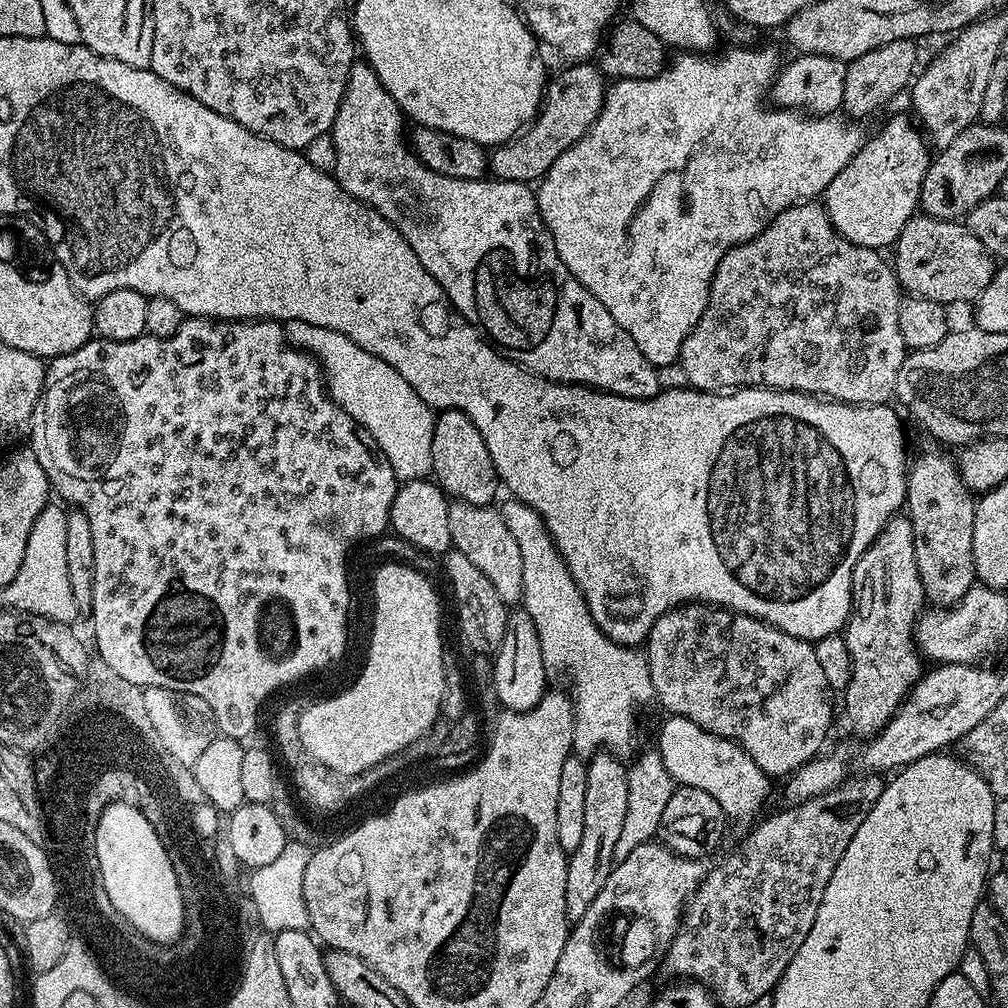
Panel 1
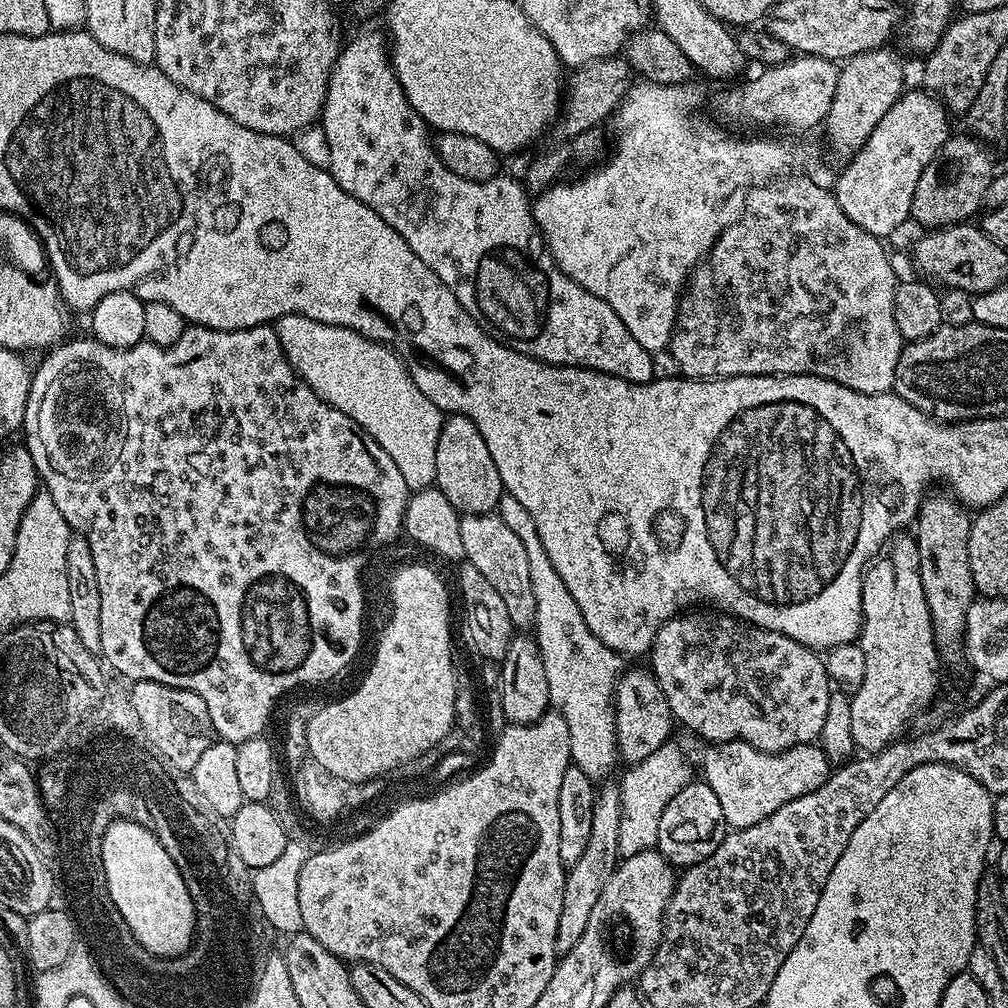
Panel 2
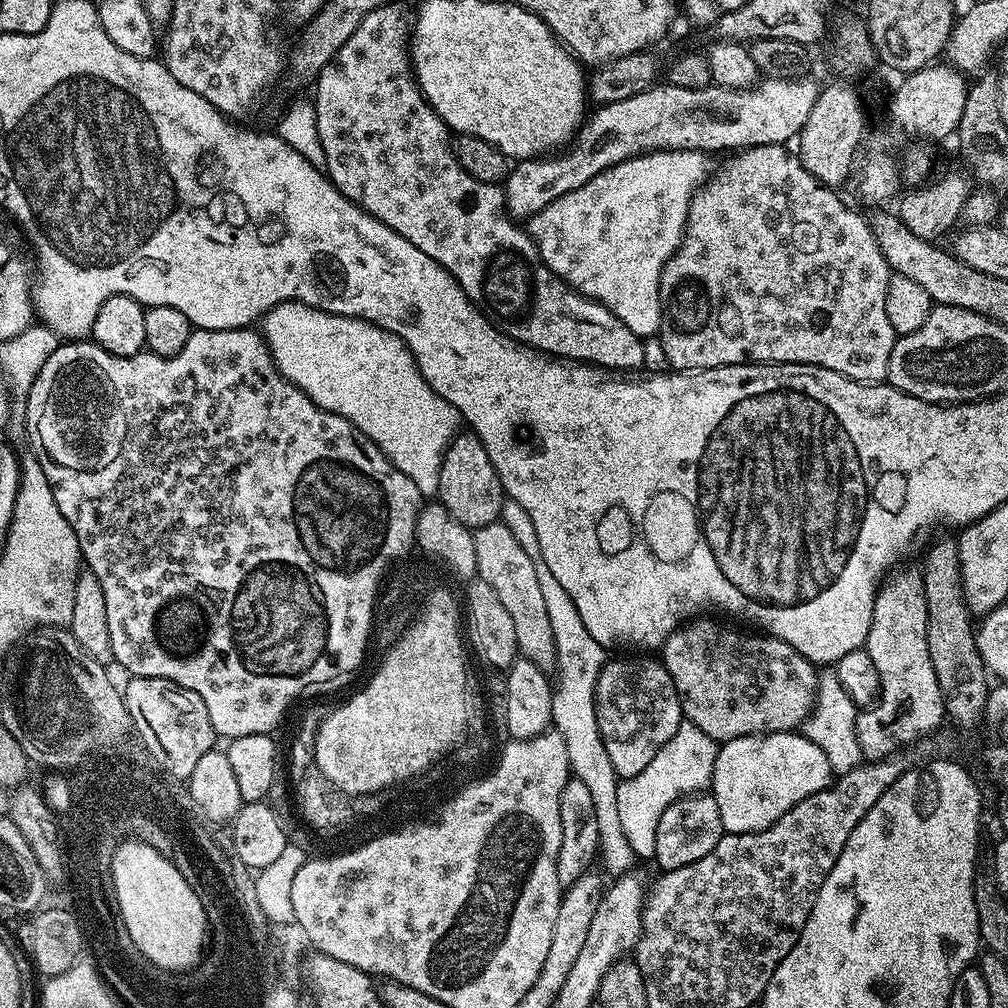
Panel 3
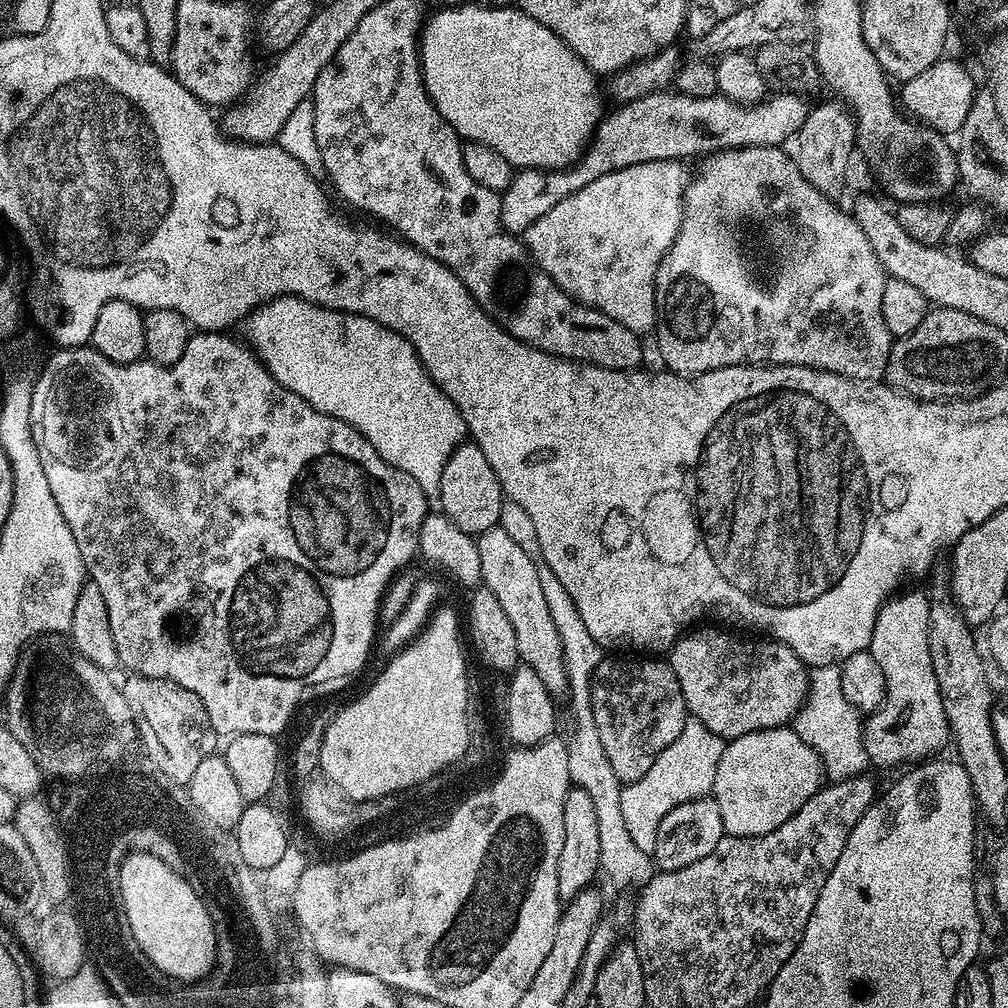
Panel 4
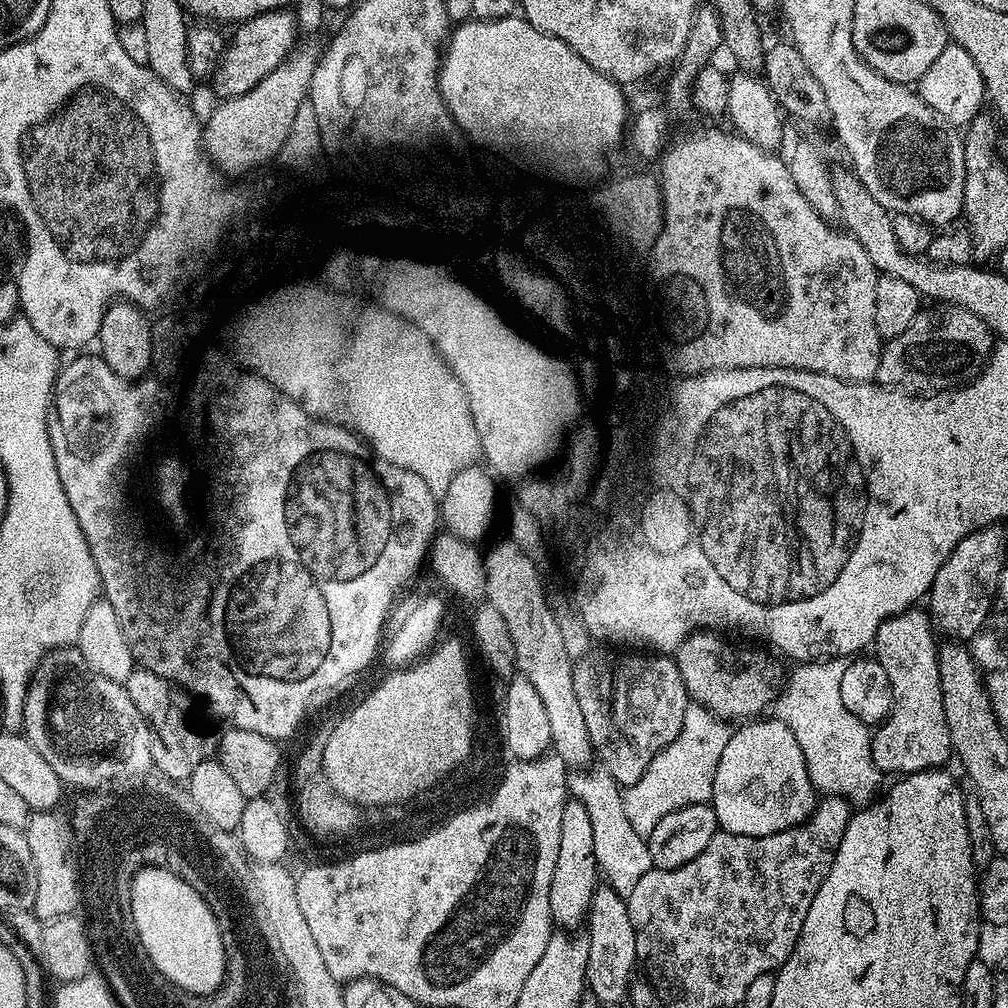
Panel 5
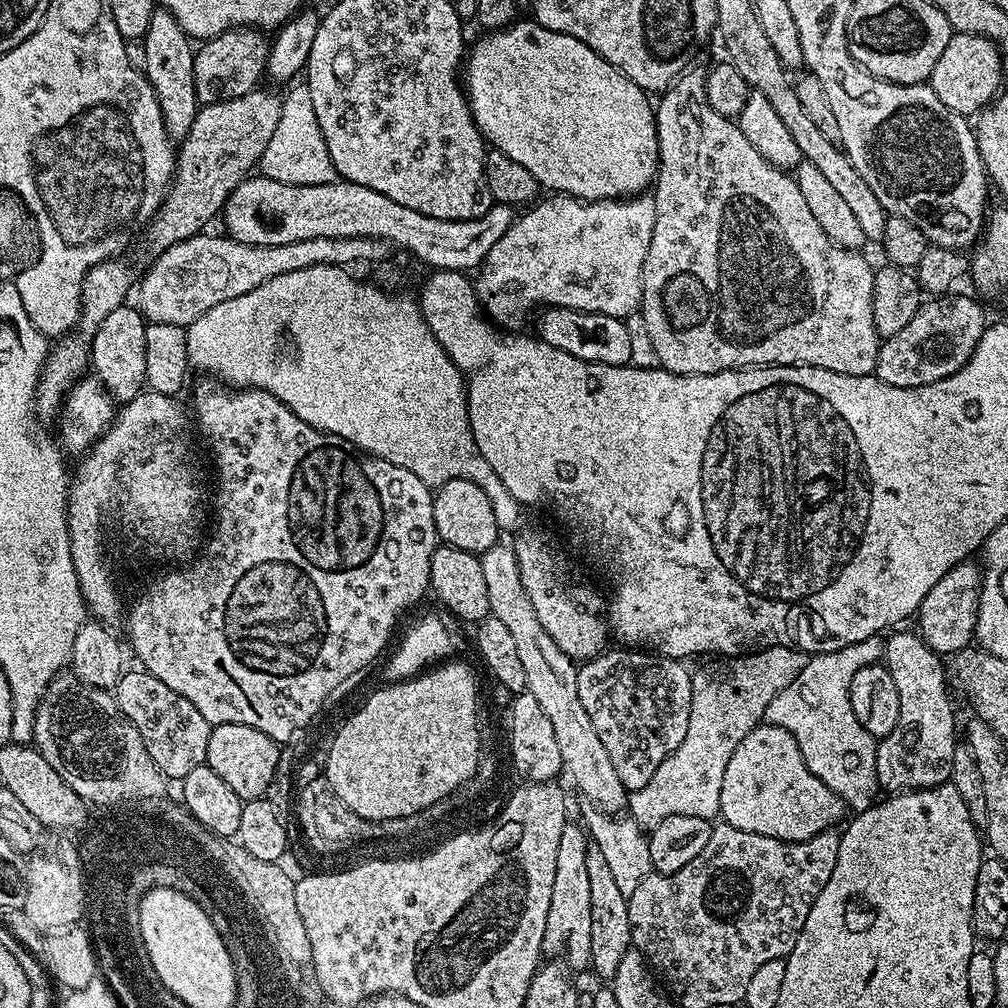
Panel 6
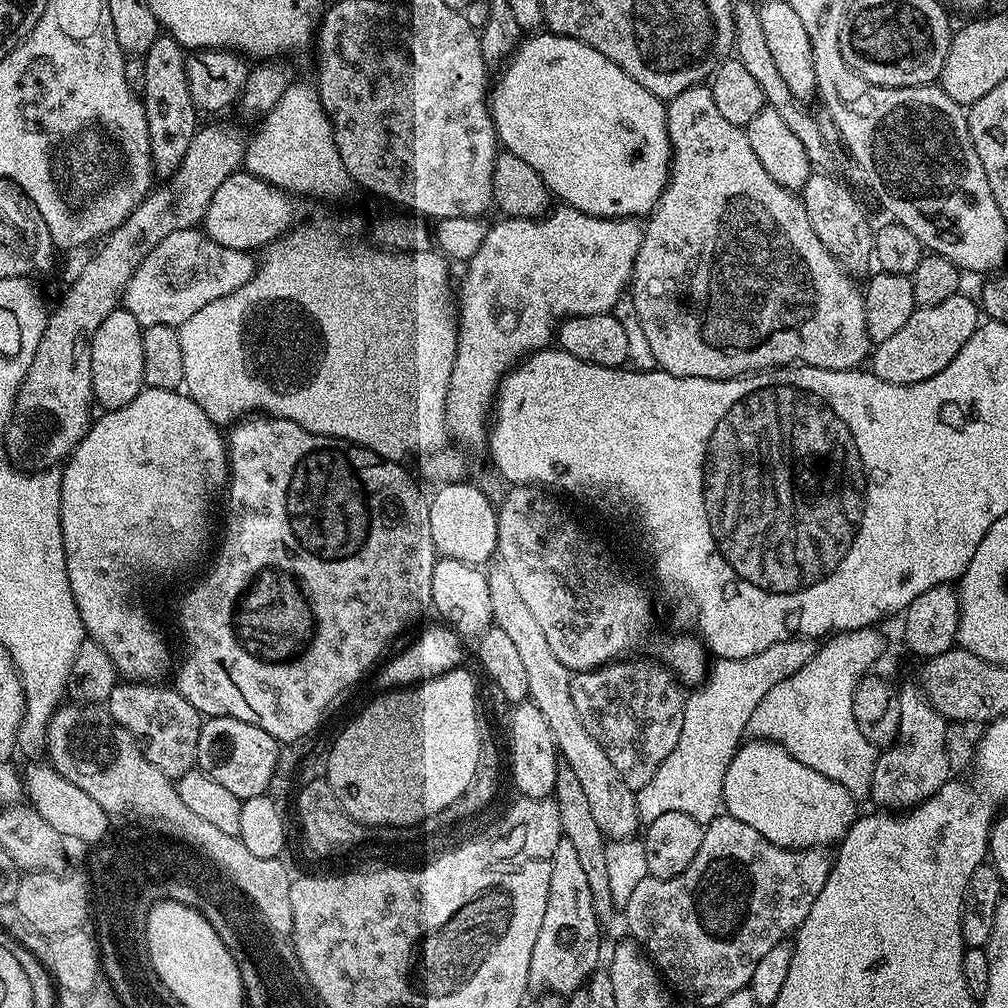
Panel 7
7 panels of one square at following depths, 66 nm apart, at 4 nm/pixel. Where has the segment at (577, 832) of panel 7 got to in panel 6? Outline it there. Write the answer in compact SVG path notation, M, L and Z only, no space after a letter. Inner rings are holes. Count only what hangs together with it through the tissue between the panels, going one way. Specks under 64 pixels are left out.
M589 843L586 850L586 874L590 878L590 968L604 979L601 981L608 982L618 970L622 954L630 950L632 943L628 898L622 894L622 890L618 890L610 866L606 866L606 858L602 858L602 850L598 850L593 843Z

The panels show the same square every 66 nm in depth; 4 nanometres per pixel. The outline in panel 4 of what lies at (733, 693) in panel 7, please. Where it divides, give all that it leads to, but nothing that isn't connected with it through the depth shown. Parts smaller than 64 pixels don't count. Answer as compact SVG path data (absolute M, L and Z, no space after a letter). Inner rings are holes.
M691 718L685 719L682 734L654 758L654 766L638 778L638 782L630 782L621 787L622 818L626 822L626 831L634 838L638 850L652 853L654 838L662 818L674 810L674 806L682 806L682 802L705 799L714 786L714 774L718 774L718 762L722 758L725 741L718 734L706 730L702 722Z

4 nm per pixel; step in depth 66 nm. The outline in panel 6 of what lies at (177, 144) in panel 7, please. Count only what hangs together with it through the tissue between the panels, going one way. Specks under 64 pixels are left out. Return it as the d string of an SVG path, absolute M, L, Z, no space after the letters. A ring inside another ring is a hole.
M156 6L150 14L150 26L142 38L142 43L146 50L146 62L142 71L160 103L164 129L173 141L183 142L198 111L194 86L196 53L193 41L182 30L182 26L178 26L172 12Z

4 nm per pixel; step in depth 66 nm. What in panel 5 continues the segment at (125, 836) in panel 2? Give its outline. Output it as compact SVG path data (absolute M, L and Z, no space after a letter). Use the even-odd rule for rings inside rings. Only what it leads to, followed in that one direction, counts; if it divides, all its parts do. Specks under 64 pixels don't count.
M164 866L141 868L132 877L132 914L141 947L168 984L196 998L211 997L220 981L222 934L210 906L187 881Z

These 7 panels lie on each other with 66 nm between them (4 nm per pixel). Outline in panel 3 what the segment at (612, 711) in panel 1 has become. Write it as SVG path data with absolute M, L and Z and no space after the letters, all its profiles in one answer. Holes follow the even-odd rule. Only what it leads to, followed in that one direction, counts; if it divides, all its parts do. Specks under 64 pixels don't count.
M509 503L502 513L503 523L507 524L510 534L518 538L522 550L526 550L530 562L534 562L534 571L538 573L538 583L542 589L542 598L546 601L546 615L550 618L550 631L554 634L554 691L552 693L552 724L555 731L566 738L566 754L571 775L585 783L590 789L594 802L594 814L598 814L598 838L600 839L600 858L603 871L615 878L633 871L632 863L638 858L634 850L630 850L630 842L626 842L626 834L622 834L622 822L618 822L618 777L614 766L610 766L610 754L606 754L606 746L600 737L598 718L596 717L596 683L599 682L600 671L606 663L606 649L594 638L590 638L590 630L582 623L582 618L570 602L570 594L550 574L546 562L542 558L542 549L538 547L538 534L534 534L534 525L530 523L530 514L522 510L522 506Z

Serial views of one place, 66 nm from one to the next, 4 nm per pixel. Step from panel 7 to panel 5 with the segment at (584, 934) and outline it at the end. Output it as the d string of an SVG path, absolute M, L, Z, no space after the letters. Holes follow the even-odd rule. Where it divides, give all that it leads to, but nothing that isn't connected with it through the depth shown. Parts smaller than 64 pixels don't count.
M569 799L562 810L562 839L558 841L558 862L554 862L554 882L550 882L550 914L557 929L576 930L579 924L581 927L585 923L597 883L590 814L586 814L586 806L582 806L582 802Z

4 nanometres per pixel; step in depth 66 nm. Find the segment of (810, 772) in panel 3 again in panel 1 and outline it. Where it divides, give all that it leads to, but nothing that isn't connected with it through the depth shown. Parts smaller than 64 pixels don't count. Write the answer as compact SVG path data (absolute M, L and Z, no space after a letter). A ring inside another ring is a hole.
M669 715L660 728L658 751L666 770L677 785L706 790L718 806L722 806L725 817L752 816L764 804L768 796L770 778L742 750L735 740L711 736L702 726L690 722L690 718Z

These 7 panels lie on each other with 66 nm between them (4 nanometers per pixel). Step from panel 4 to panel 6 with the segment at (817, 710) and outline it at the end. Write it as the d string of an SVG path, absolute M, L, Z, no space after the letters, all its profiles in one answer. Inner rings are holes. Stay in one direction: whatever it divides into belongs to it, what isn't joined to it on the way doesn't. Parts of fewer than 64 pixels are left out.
M881 635L871 636L833 652L813 655L806 666L802 666L798 678L781 690L764 711L767 723L792 735L810 774L826 782L826 786L830 786L830 790L834 790L853 813L865 812L877 803L876 792L881 791L881 786L876 769L878 740L868 733L858 718L854 718L850 706L850 678L854 678L862 666L881 663L885 643Z

